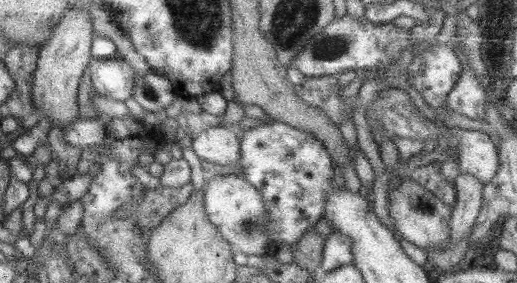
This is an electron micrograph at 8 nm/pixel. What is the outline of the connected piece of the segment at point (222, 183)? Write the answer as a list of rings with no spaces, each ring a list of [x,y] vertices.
[[[233,174],[215,176],[203,188],[205,215],[216,230],[228,241],[234,252],[250,256],[263,256],[270,252],[268,237],[265,235],[267,214],[264,212],[260,193],[241,176]]]

